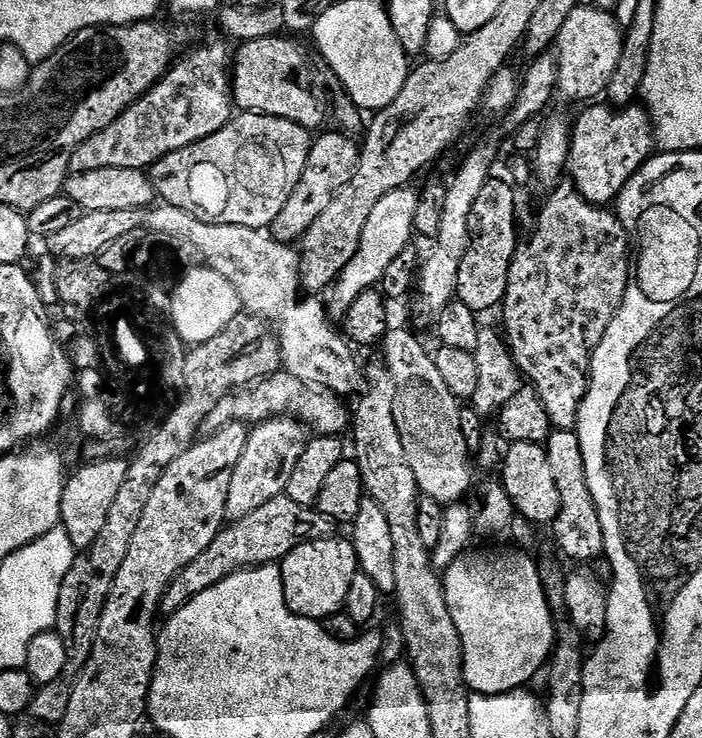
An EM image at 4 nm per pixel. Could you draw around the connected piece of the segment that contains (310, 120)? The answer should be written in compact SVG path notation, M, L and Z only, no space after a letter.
M281 34L243 41L235 49L232 62L232 99L240 112L286 118L303 128L320 130L325 127L326 100L316 93L308 52L296 40Z

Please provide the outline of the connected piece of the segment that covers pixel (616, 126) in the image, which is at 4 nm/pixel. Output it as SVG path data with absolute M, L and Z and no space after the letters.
M596 102L574 120L570 161L570 180L586 198L586 202L601 206L611 205L620 191L634 178L634 174L653 155L656 134L652 131L652 119L643 106L617 108L604 102Z

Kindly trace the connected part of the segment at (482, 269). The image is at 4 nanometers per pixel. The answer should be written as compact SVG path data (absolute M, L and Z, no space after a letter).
M489 179L488 185L478 194L478 202L472 211L470 238L466 258L458 266L456 299L461 300L470 310L484 314L491 308L499 309L504 302L506 286L510 278L510 262L516 253L516 193L507 179Z

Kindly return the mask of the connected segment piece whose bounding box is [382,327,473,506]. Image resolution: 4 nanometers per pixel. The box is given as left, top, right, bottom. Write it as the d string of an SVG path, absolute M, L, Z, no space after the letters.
M393 327L384 335L383 348L382 359L390 370L390 378L394 382L396 391L398 434L402 438L402 446L406 446L406 458L410 458L410 467L414 470L414 478L418 482L421 493L445 506L463 501L467 497L464 495L472 488L473 453L464 437L461 401L457 400L454 394L450 394L446 382L442 382L442 374L438 374L433 353L427 352L420 345L420 340L414 333L407 332L404 328Z

